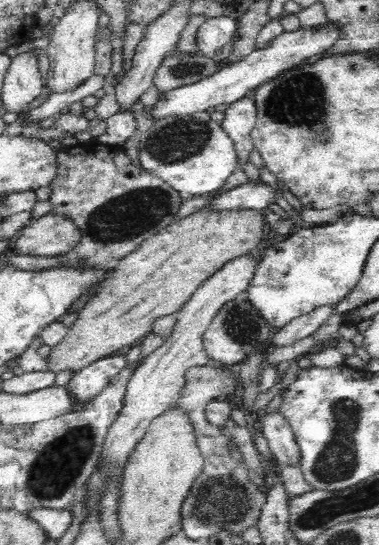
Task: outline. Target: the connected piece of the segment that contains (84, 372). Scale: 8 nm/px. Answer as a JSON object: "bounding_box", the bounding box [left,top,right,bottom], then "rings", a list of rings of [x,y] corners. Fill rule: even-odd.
{"bounding_box":[67,350,127,402],"rings":[[[126,350],[102,357],[88,366],[79,368],[67,385],[80,402],[87,401],[103,391],[127,362]]]}

